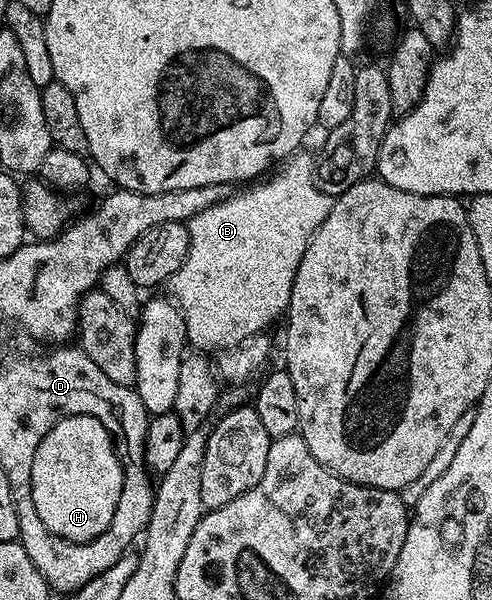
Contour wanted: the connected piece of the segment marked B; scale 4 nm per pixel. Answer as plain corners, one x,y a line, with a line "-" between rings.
303,152
292,153
270,176
252,184
255,185
252,189
240,188
243,189
240,193
239,190
232,192
230,197
193,215
186,222
191,246
181,267
171,277
169,297
179,306
187,340
192,346
196,345
196,350
231,349
251,336
262,334
270,321
286,314
301,255
305,255
305,247
309,247
309,239
315,234
317,227
325,223
333,200
315,185
315,161
312,154
310,157

